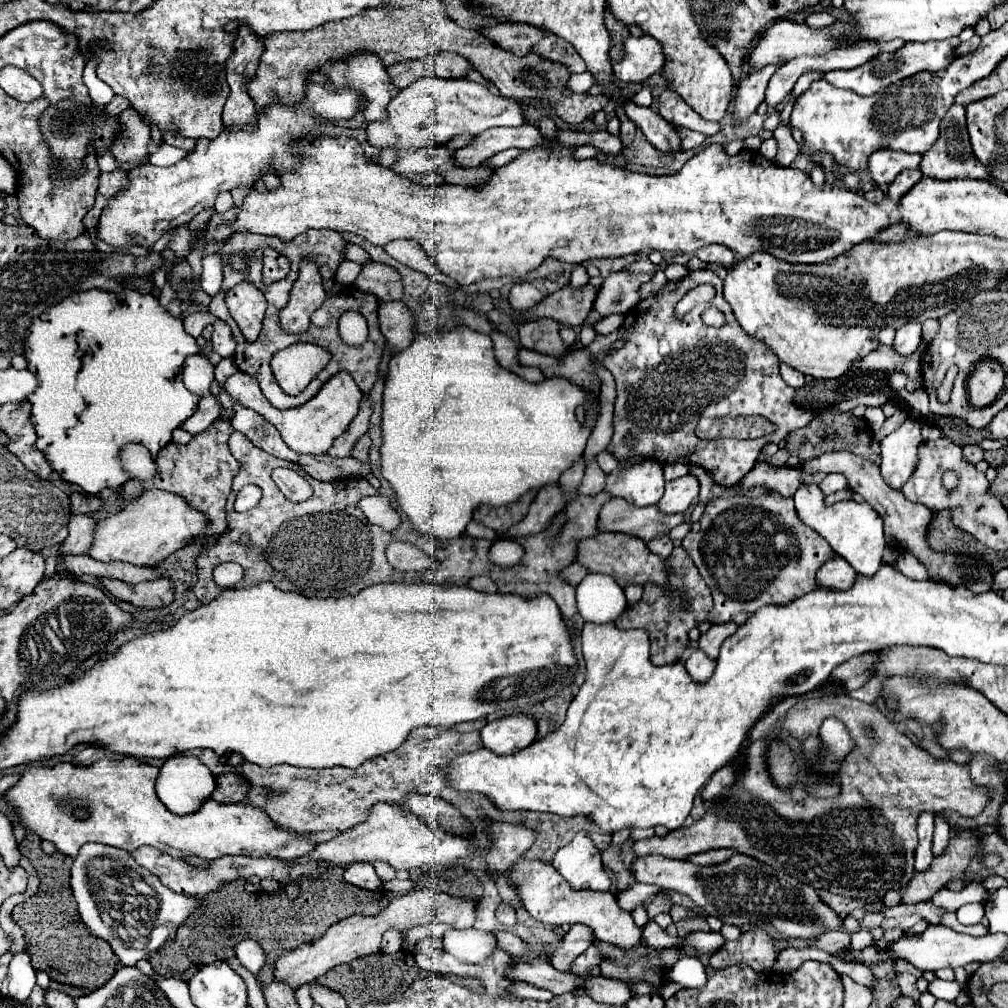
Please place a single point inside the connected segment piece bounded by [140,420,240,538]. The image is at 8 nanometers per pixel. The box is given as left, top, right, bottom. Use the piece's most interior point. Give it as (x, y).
(201, 472)

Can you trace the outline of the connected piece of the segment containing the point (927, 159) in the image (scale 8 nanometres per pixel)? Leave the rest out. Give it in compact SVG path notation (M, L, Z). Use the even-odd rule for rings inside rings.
M952 104L946 116L942 118L940 124L940 138L932 148L928 148L922 154L922 164L920 170L926 178L938 178L938 180L954 180L954 178L974 178L974 180L984 180L988 178L988 172L984 164L978 164L978 160L972 156L970 148L970 138L966 130L966 108L960 104Z

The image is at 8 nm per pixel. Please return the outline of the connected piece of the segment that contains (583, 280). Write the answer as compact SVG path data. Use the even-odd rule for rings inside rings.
M576 264L574 272L572 272L572 280L570 280L570 286L574 288L580 288L580 286L586 286L588 284L588 274L586 274L586 268L582 264Z

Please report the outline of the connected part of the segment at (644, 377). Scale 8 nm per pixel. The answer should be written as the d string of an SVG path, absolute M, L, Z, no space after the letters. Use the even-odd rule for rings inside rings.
M710 270L690 272L678 282L666 282L656 296L640 300L632 310L628 310L618 330L608 336L596 336L594 342L582 350L570 350L562 362L526 348L520 348L518 362L520 366L538 366L546 378L560 376L590 390L592 396L600 390L600 378L594 370L594 362L600 362L612 372L616 382L614 434L606 450L618 460L624 458L628 454L628 444L624 440L630 434L636 442L632 452L650 456L662 464L686 462L702 466L712 474L712 480L722 486L738 484L744 474L754 468L764 444L778 444L790 428L802 428L812 420L812 412L800 410L792 404L794 388L784 380L778 380L778 356L764 342L742 330L730 304L722 296L722 280ZM704 282L718 288L714 300L700 304L686 316L678 318L676 304L690 288ZM710 306L718 308L726 316L726 324L722 328L712 328L702 322L700 316ZM618 338L624 338L624 348L614 354L606 354ZM702 416L764 416L774 422L778 430L756 440L700 440L696 438L694 428Z

